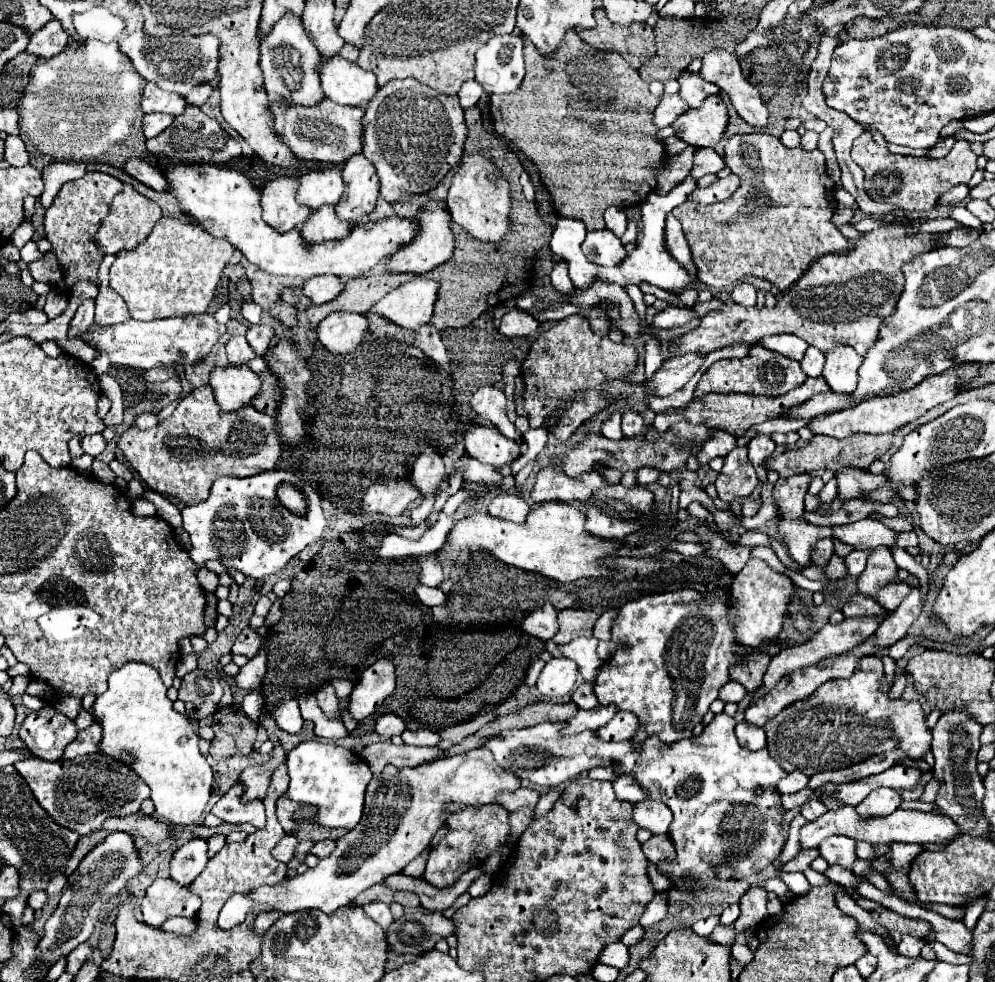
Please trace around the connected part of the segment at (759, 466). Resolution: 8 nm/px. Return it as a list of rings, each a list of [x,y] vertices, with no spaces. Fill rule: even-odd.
[[[759,434],[759,436],[755,436],[755,438],[749,442],[747,450],[749,450],[749,460],[751,460],[751,464],[753,464],[755,470],[757,470],[758,479],[763,483],[766,482],[767,470],[765,470],[765,466],[763,466],[763,460],[767,460],[767,458],[773,454],[775,442],[771,440],[771,436]]]

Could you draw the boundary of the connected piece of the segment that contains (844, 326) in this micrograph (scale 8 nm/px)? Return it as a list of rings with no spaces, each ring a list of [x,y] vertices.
[[[893,218],[877,230],[863,232],[847,252],[817,258],[799,278],[799,282],[779,296],[773,308],[743,308],[739,304],[727,302],[719,312],[707,314],[693,332],[683,336],[683,340],[675,340],[671,352],[675,352],[675,356],[687,352],[709,354],[729,344],[755,342],[771,334],[795,334],[821,352],[827,352],[837,344],[847,344],[865,356],[879,338],[885,318],[895,312],[897,300],[901,298],[905,288],[905,276],[901,272],[903,264],[907,264],[917,254],[939,246],[968,246],[977,236],[979,234],[975,230],[965,228],[941,234],[911,234],[907,224],[903,224],[899,218]]]

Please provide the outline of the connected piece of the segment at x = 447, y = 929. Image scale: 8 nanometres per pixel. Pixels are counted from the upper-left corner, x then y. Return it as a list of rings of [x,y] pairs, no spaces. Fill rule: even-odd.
[[[415,910],[395,920],[387,932],[387,942],[401,954],[421,954],[435,948],[441,938],[455,934],[455,922],[439,912]]]

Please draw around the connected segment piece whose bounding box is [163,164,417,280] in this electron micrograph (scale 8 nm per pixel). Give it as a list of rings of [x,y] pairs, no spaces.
[[[179,164],[175,168],[165,168],[167,182],[171,184],[171,194],[177,198],[181,210],[205,226],[213,236],[227,236],[243,256],[263,268],[273,276],[287,276],[293,280],[307,280],[317,274],[333,276],[361,276],[371,270],[383,256],[395,254],[403,244],[407,244],[417,232],[415,218],[387,218],[381,222],[361,222],[347,238],[337,242],[321,242],[307,246],[299,230],[277,232],[261,218],[259,190],[237,170],[221,168],[215,164]]]

